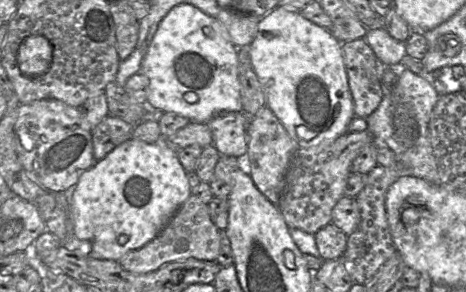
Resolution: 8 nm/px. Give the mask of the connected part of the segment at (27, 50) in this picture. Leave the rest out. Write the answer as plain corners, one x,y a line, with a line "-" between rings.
30,35
19,46
18,67
28,77
42,76
51,65
52,55
53,47
47,38
41,35

